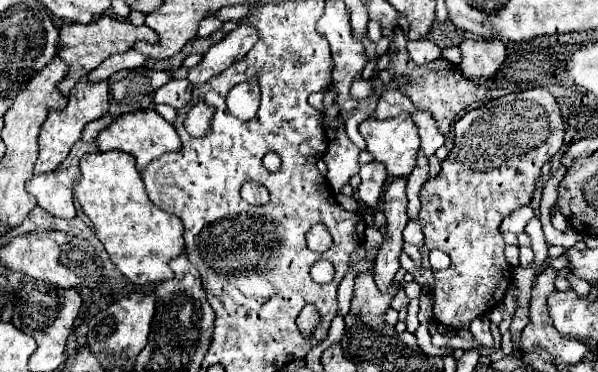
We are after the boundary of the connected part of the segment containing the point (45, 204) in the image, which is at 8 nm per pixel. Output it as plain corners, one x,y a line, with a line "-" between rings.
78,166
54,170
48,174
32,176
26,182
26,190
36,196
38,206
58,218
74,218
76,208
72,200
72,180
80,174

